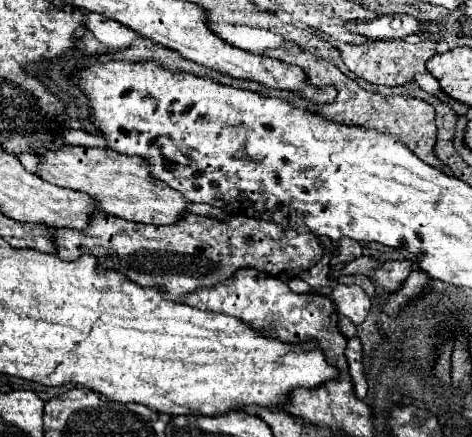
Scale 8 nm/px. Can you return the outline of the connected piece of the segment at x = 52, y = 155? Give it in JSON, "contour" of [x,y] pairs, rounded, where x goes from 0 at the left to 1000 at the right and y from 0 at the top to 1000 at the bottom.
{"contour":[[[131,334],[123,343],[106,343],[102,371],[97,357],[85,357],[85,389],[76,398],[119,426],[191,444],[225,490],[254,494],[263,503],[305,513],[373,513],[403,471],[377,435],[352,426],[335,407],[322,407],[318,375],[301,357],[271,357],[225,339]]]}

